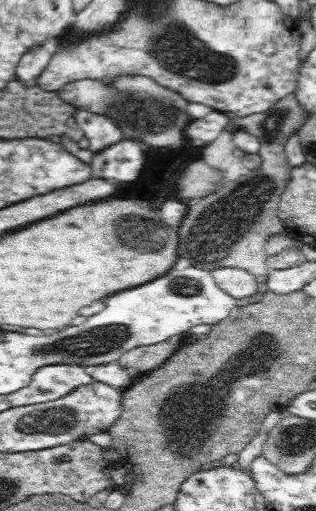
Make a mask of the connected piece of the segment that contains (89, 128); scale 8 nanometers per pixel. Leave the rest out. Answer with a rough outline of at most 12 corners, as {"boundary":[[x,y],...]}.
{"boundary":[[75,110],[89,150],[123,140],[121,128],[103,114]]}

